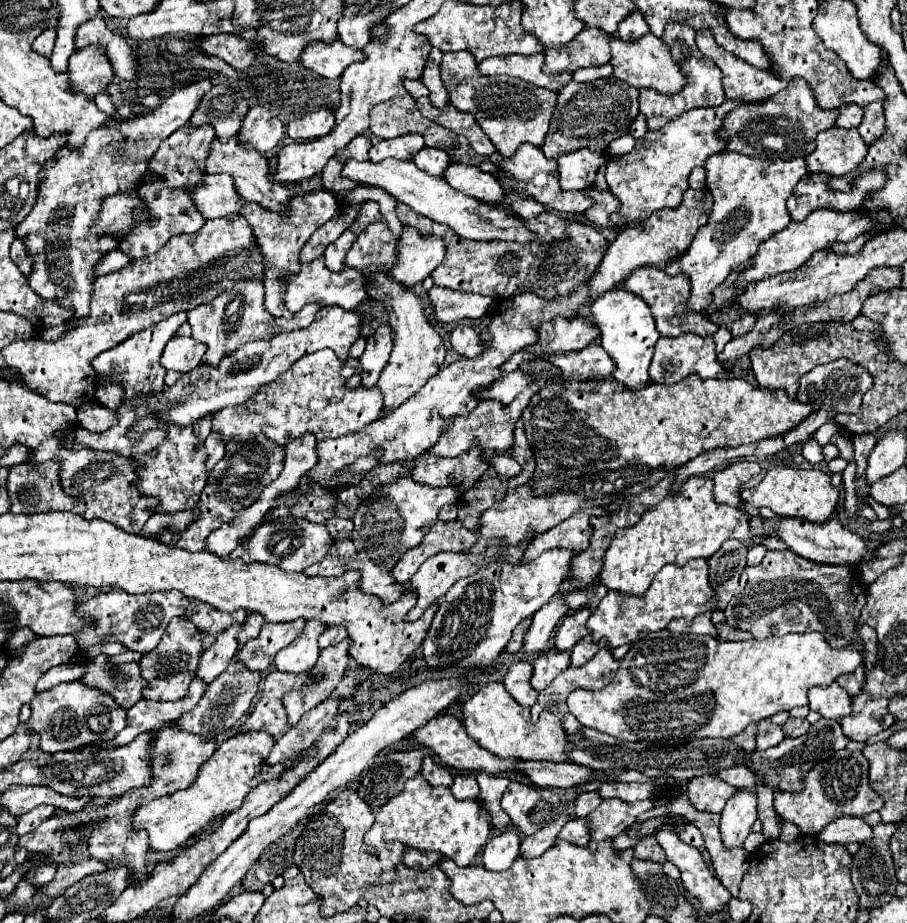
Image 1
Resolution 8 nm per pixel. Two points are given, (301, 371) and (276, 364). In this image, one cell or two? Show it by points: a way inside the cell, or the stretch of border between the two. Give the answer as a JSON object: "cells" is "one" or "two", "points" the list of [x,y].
{"cells":"two","points":[[252,396],[256,395],[260,386],[279,378],[280,374],[289,370],[295,361],[299,361],[305,355],[329,348],[336,353],[339,361]]}

